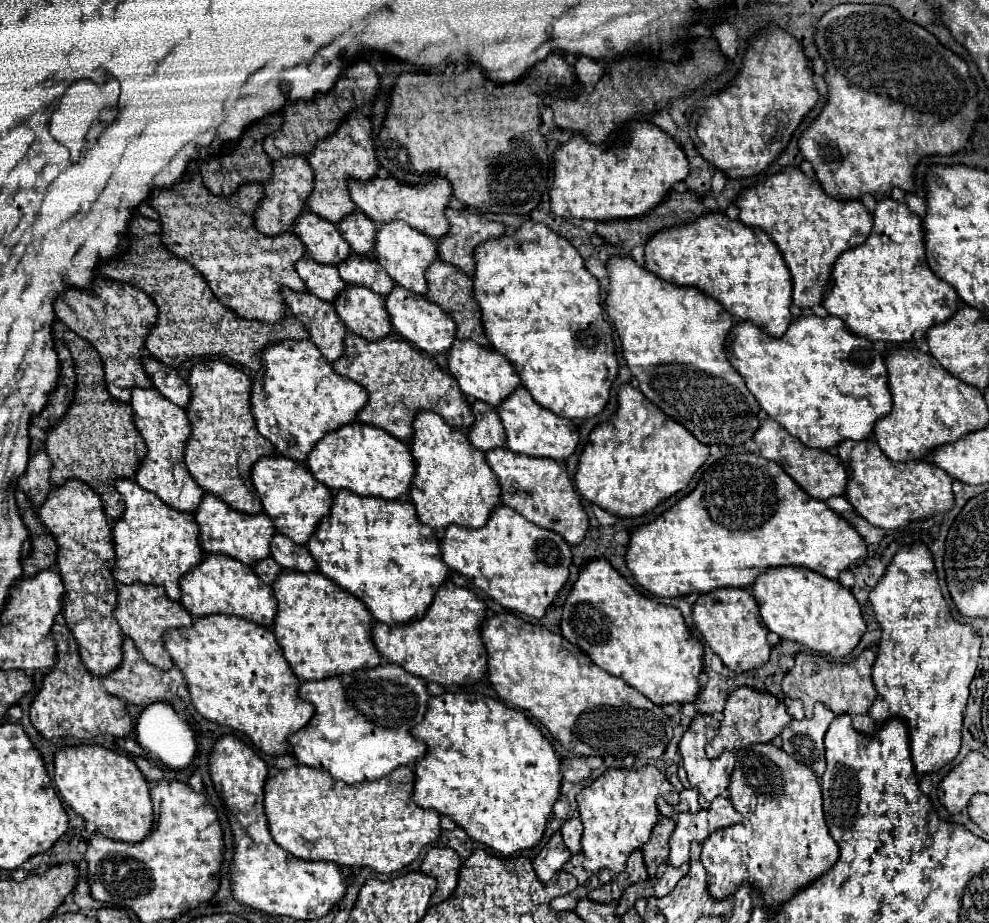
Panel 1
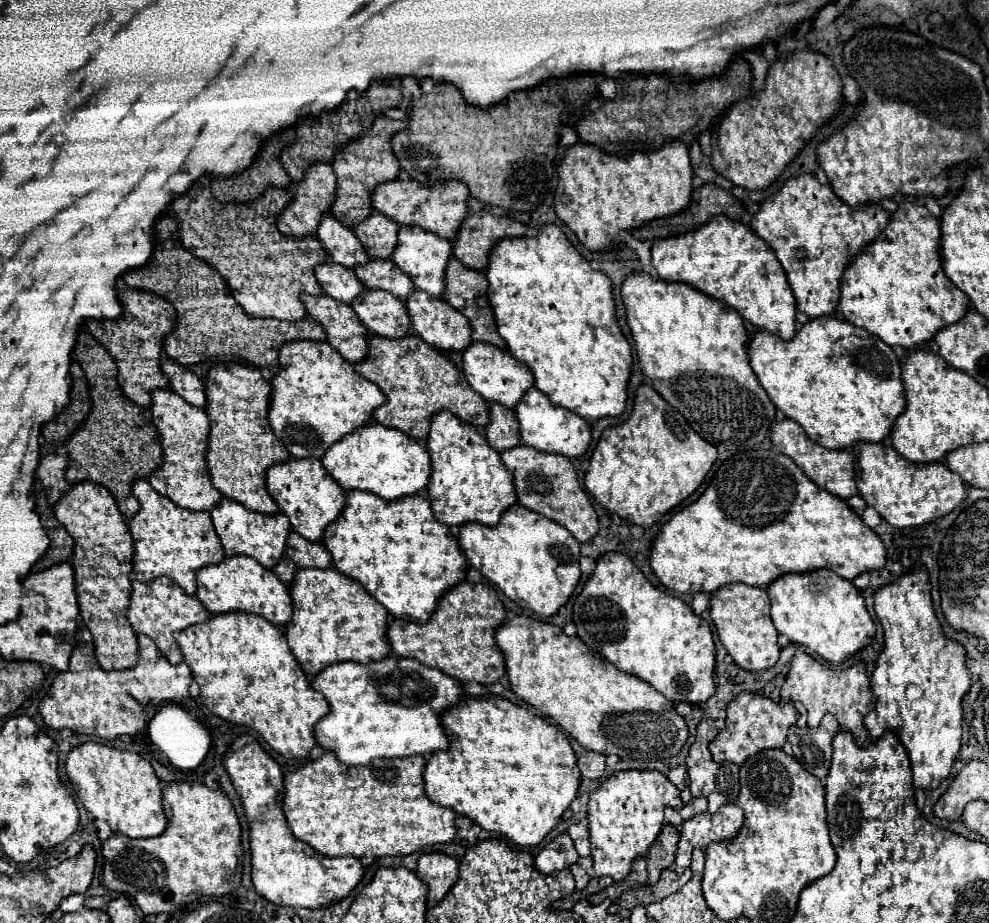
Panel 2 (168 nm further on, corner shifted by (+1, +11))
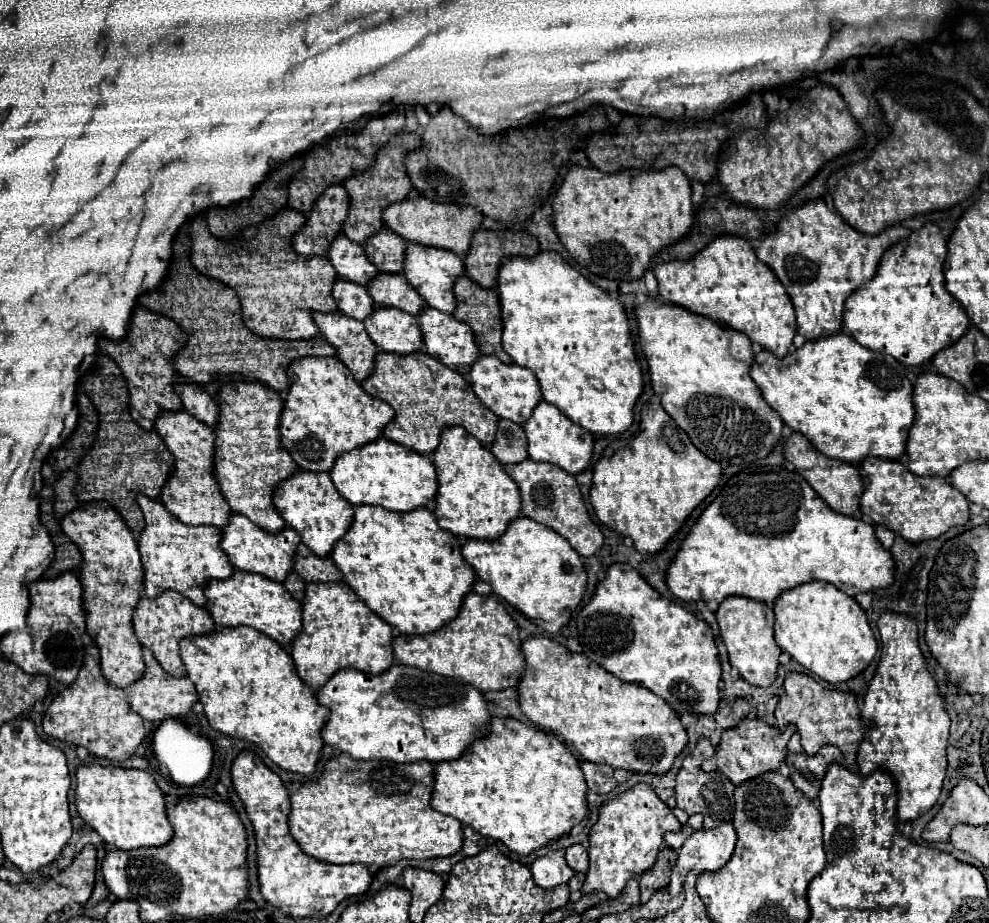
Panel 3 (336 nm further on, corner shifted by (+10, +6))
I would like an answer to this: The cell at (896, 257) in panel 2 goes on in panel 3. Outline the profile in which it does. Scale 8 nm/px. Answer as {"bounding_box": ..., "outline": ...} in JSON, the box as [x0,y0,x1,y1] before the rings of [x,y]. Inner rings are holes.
{"bounding_box":[843,223,971,365],"outline":[[[923,223],[919,229],[893,247],[889,247],[877,267],[877,273],[861,289],[855,289],[845,301],[843,323],[857,343],[895,357],[905,365],[921,365],[931,359],[945,345],[955,343],[971,325],[965,309],[945,289],[943,261],[947,255],[947,241],[935,223]]]}

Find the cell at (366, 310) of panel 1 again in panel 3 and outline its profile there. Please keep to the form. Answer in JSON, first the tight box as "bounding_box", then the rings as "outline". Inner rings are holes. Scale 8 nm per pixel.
{"bounding_box":[363,307,423,353],"outline":[[[377,307],[369,321],[363,321],[369,337],[377,347],[391,353],[413,353],[423,349],[417,319],[401,309]]]}

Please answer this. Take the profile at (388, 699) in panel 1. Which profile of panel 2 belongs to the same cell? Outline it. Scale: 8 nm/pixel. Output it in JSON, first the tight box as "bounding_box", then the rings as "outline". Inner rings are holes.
{"bounding_box":[312,656,464,766],"outline":[[[388,656],[380,662],[358,664],[358,662],[342,662],[320,672],[312,688],[322,692],[330,704],[330,712],[316,724],[316,740],[324,750],[336,752],[338,760],[346,762],[346,766],[368,764],[374,758],[406,758],[414,754],[434,754],[438,750],[448,750],[450,740],[442,726],[442,714],[454,706],[458,706],[464,698],[464,684],[448,674],[428,668],[418,660]]]}

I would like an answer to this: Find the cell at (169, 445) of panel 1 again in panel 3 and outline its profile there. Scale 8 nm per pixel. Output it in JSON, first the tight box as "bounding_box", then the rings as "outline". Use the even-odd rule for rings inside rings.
{"bounding_box":[155,409,231,527],"outline":[[[185,409],[161,411],[155,421],[155,431],[163,437],[167,449],[173,453],[175,463],[167,483],[161,487],[159,501],[185,525],[215,525],[225,527],[231,515],[219,485],[213,477],[213,427],[197,421]]]}

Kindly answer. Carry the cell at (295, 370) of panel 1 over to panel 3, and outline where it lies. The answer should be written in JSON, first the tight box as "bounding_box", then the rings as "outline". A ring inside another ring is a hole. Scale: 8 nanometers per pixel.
{"bounding_box":[279,357,393,473],"outline":[[[299,357],[297,361],[293,361],[293,365],[289,365],[287,377],[289,391],[285,395],[279,433],[281,445],[289,451],[299,469],[315,473],[329,471],[337,455],[361,447],[369,441],[375,441],[383,433],[383,427],[393,419],[393,409],[385,401],[365,393],[363,387],[353,379],[353,373],[337,357]]]}

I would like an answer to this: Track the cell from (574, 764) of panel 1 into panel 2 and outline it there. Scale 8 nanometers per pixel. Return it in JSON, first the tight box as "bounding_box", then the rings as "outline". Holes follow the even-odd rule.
{"bounding_box":[578,752,606,780],"outline":[[[590,752],[586,756],[580,756],[578,758],[578,768],[580,768],[580,772],[582,772],[584,778],[596,780],[606,770],[606,756],[598,754],[598,752]]]}

